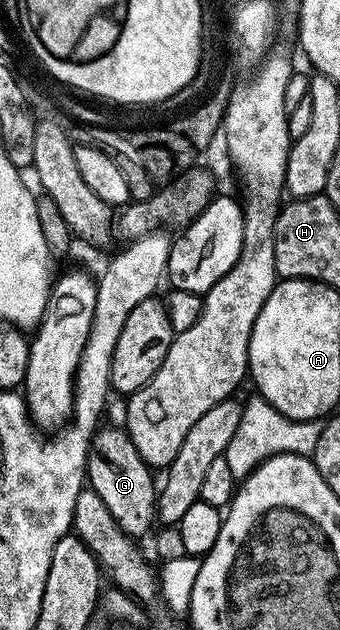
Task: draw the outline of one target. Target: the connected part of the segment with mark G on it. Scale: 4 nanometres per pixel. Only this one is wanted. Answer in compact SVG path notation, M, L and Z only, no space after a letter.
M103 426L91 437L87 449L86 483L95 489L109 514L113 514L117 526L129 537L140 538L156 527L157 482L155 484L151 476L154 476L152 469L148 468L141 454L137 454L137 446L133 446L131 436L122 427Z

